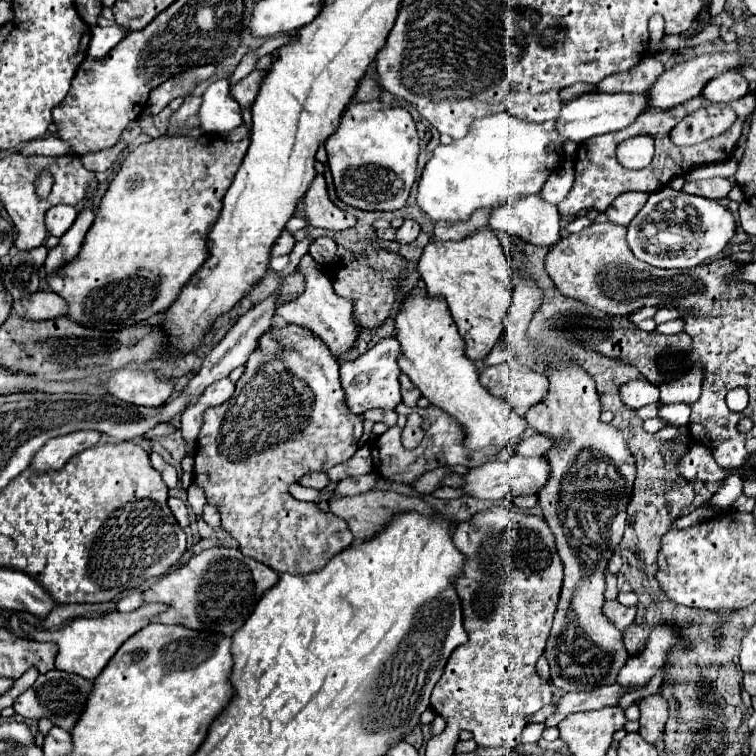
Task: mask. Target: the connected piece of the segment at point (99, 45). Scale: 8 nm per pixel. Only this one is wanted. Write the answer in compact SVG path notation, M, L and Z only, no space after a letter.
M95 26L95 28L91 30L91 42L89 42L87 54L93 56L93 58L101 58L101 56L105 56L113 46L117 46L127 34L129 34L129 30L127 30L127 28L121 28L121 26L109 26L109 28Z

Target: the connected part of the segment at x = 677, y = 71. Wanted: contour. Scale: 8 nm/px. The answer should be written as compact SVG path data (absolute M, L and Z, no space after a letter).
M713 52L713 54L701 54L701 56L693 56L681 64L675 64L673 68L665 70L657 80L655 84L647 90L647 108L673 108L673 106L679 106L695 96L701 94L703 86L717 74L721 72L727 72L731 70L733 66L741 66L745 64L743 56L741 54L729 54L729 52Z

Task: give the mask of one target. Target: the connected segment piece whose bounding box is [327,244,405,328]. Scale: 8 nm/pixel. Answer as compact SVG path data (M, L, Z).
M373 244L367 246L365 254L357 256L349 266L345 268L333 268L329 266L329 276L333 280L333 290L337 296L349 298L355 302L355 320L361 328L377 328L385 322L385 318L391 314L391 308L399 304L401 292L397 286L393 286L393 278L399 276L405 268L405 260L399 256L375 248Z

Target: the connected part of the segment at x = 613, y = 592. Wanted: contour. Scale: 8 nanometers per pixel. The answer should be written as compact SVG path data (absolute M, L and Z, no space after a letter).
M607 570L605 576L607 576L607 592L605 592L605 598L607 600L615 600L617 594L619 594L619 590L617 590L617 574L613 574L613 572Z

